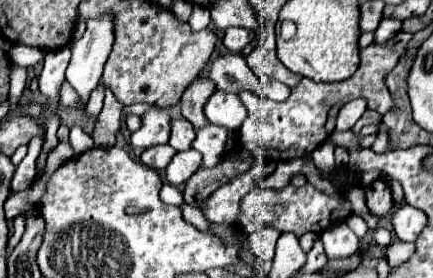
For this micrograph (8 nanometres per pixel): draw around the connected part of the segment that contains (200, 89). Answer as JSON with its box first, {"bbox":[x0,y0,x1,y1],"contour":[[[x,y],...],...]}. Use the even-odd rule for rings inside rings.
{"bbox":[179,78,215,130],"contour":[[[205,78],[205,80],[195,80],[193,84],[189,84],[189,88],[181,96],[181,102],[179,102],[181,112],[193,124],[195,130],[209,124],[205,116],[205,104],[213,92],[215,92],[215,84]]]}

